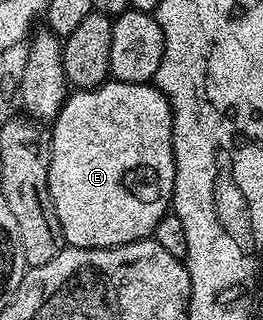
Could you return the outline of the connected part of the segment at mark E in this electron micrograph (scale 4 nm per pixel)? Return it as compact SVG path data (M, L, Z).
M106 81L97 87L77 89L66 98L63 109L59 109L56 119L51 123L51 165L49 166L49 188L51 201L55 201L55 213L59 216L59 225L63 225L63 237L70 247L118 247L148 239L155 225L170 210L175 185L175 157L173 156L173 110L169 98L152 82L118 83Z

